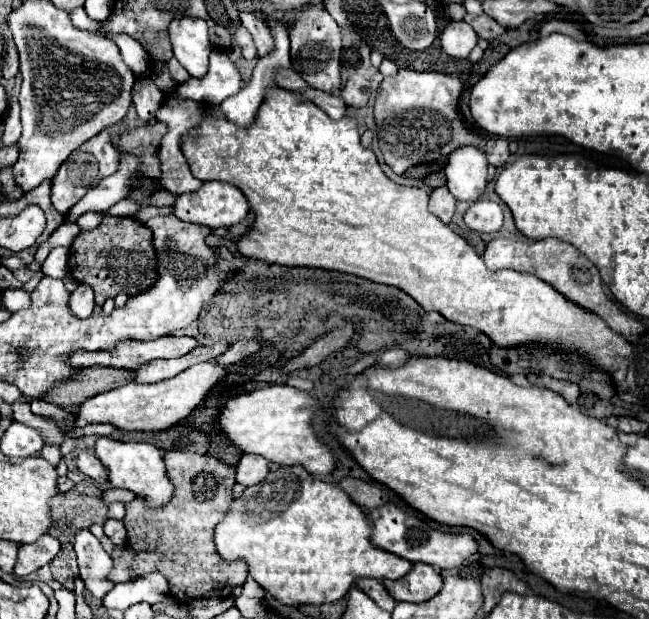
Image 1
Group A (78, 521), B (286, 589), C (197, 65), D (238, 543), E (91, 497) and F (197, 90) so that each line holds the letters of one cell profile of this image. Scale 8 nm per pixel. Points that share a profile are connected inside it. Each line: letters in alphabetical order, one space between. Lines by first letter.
A E
B D
C
F

